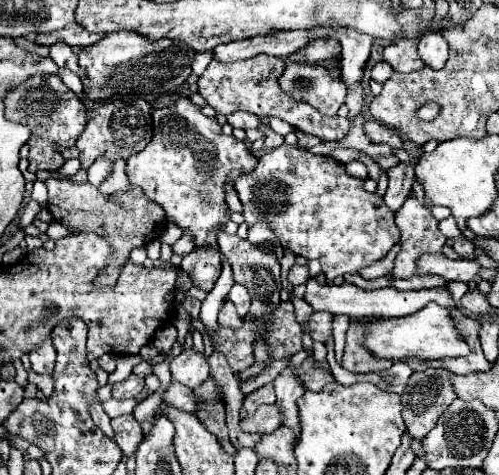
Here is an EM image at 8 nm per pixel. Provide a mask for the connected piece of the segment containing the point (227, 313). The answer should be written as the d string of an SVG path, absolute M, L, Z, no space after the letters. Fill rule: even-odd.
M224 299L224 307L218 313L218 323L220 325L230 325L230 327L240 327L242 319L236 313L236 307L232 307L232 303L228 299Z

